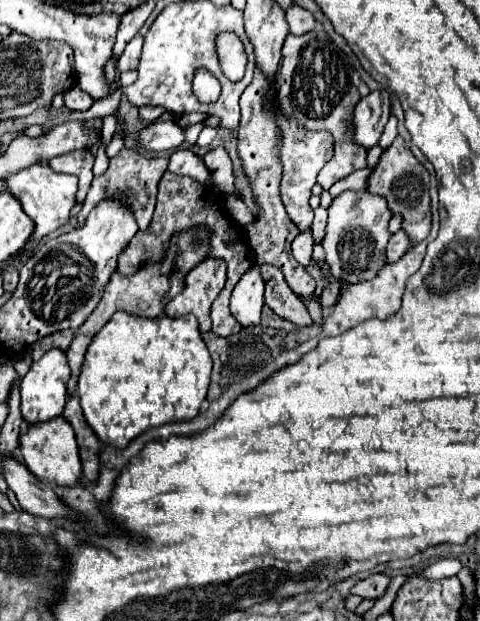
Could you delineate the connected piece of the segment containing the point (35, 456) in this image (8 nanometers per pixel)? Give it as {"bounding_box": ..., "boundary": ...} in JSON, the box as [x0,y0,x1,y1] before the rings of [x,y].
{"bounding_box":[20,416,82,486],"boundary":[[[56,416],[52,420],[38,424],[28,424],[28,428],[20,434],[20,452],[28,470],[40,480],[46,480],[50,484],[72,486],[82,474],[74,430],[68,424],[68,420],[64,420],[64,416]]]}

